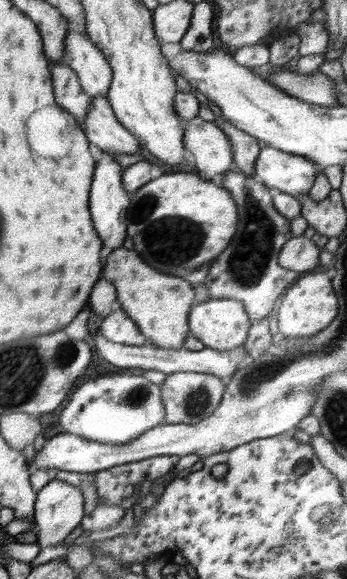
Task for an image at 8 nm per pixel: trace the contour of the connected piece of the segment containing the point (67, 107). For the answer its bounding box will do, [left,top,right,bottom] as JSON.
[50,62,91,122]

